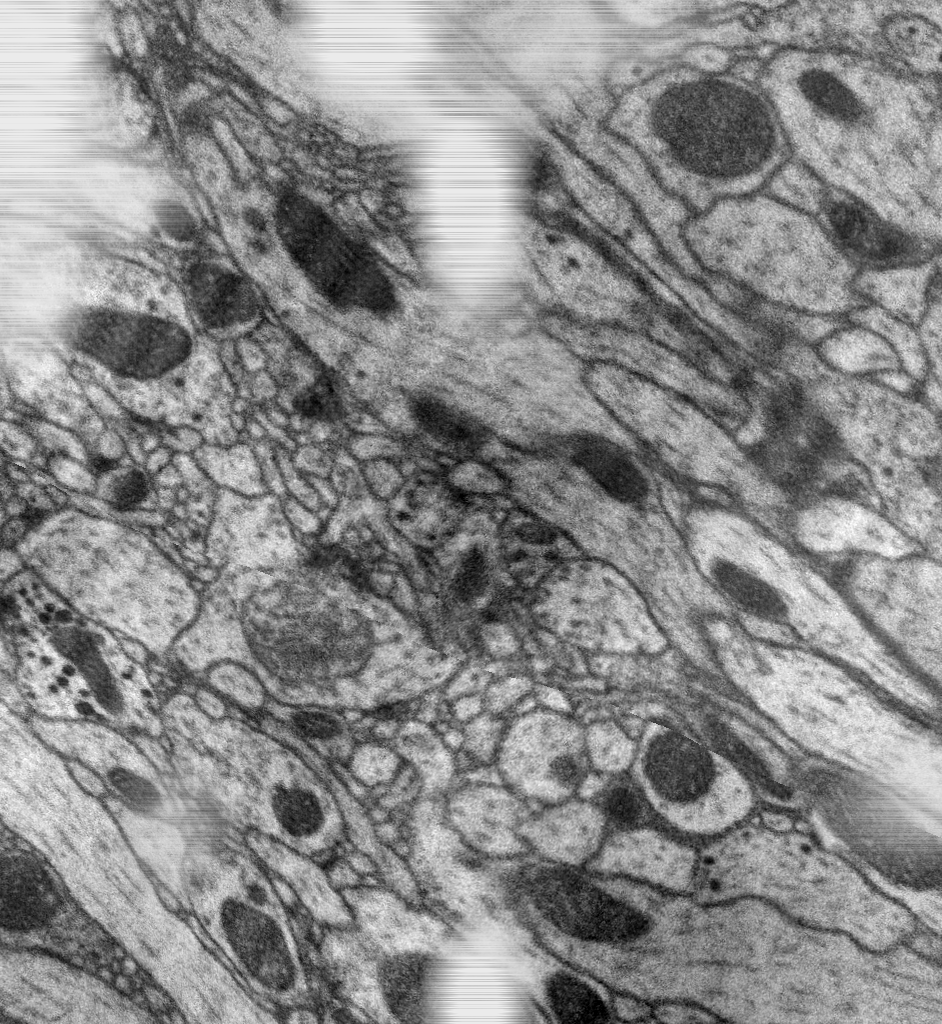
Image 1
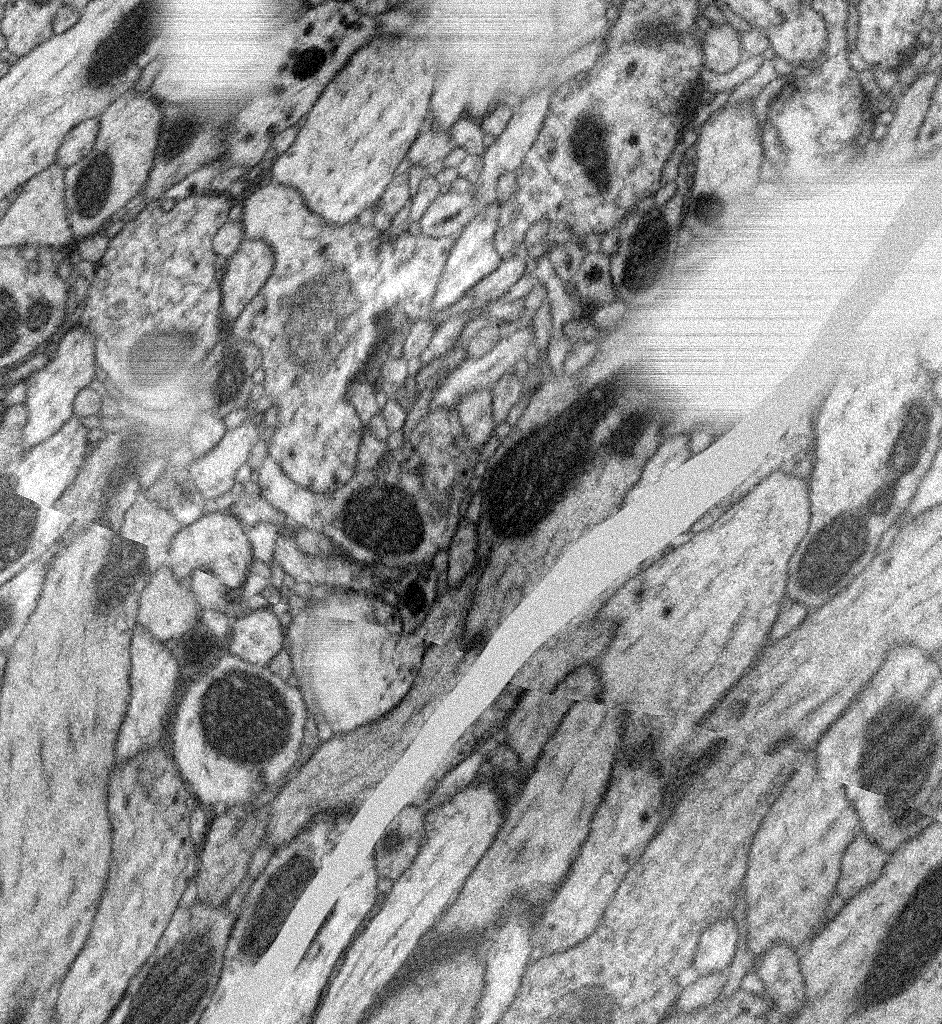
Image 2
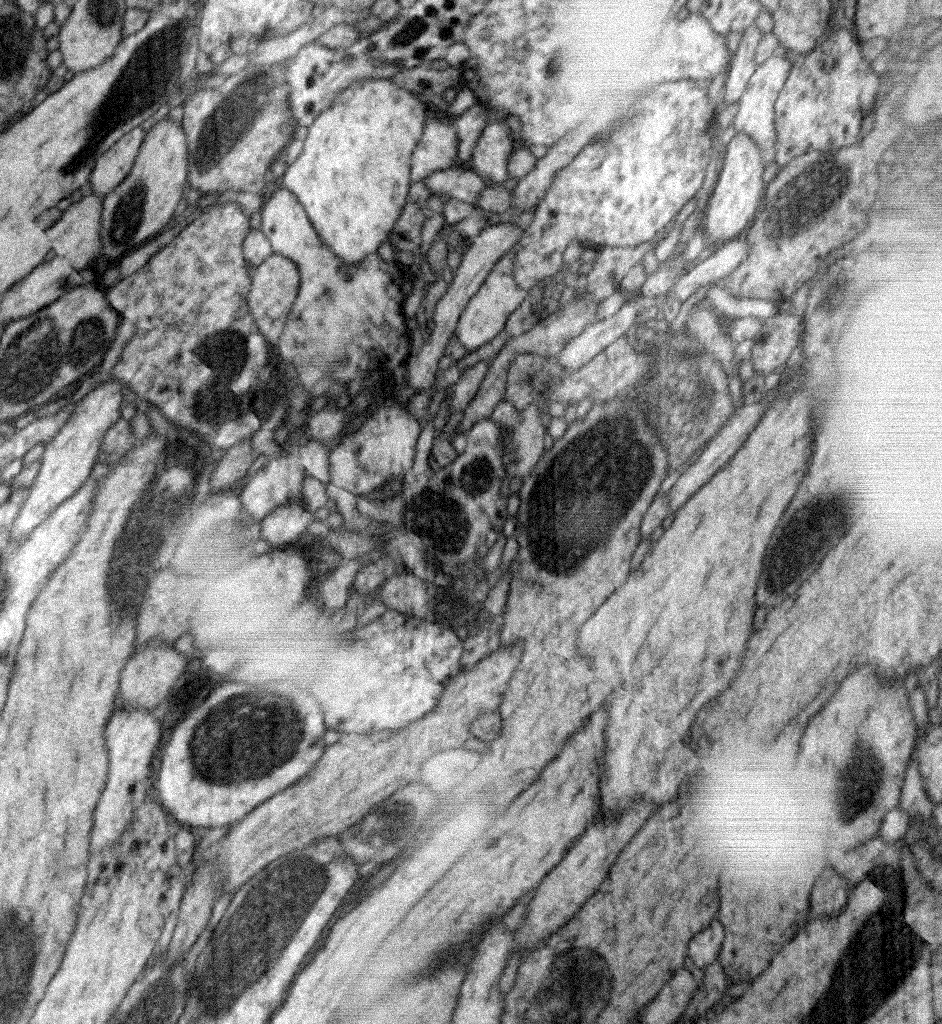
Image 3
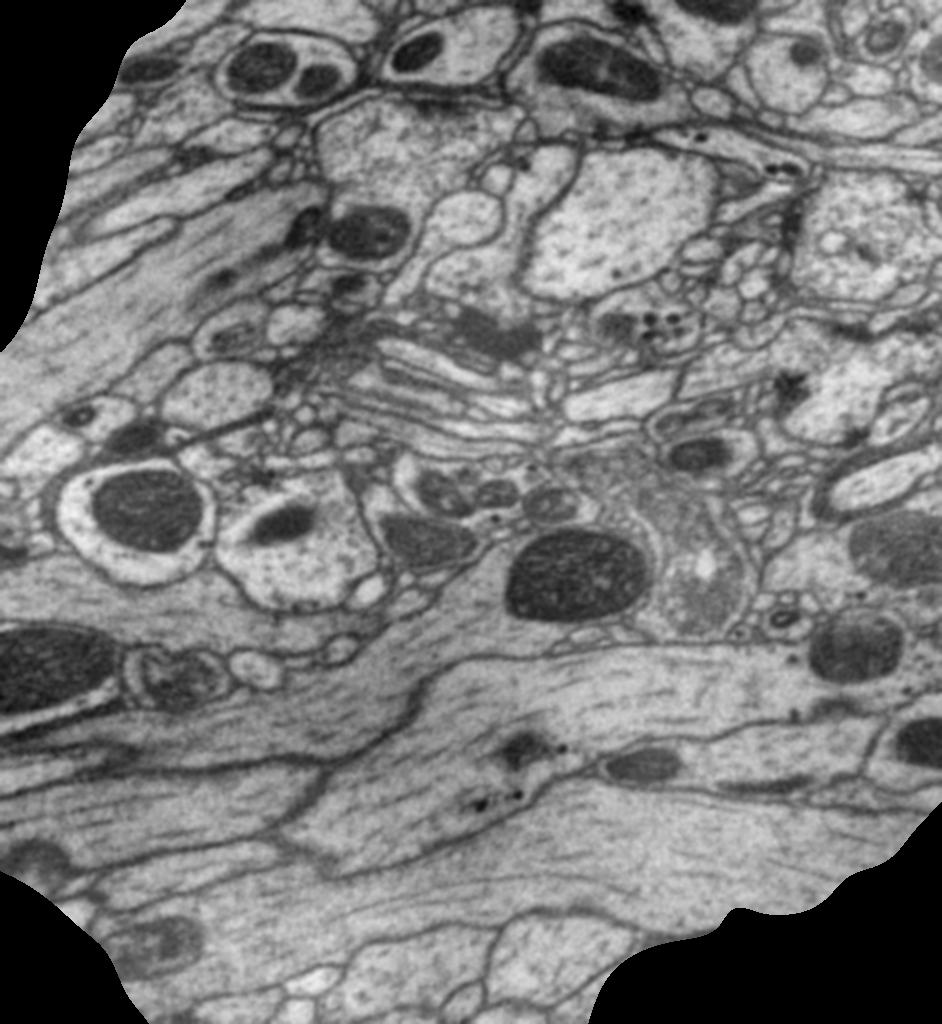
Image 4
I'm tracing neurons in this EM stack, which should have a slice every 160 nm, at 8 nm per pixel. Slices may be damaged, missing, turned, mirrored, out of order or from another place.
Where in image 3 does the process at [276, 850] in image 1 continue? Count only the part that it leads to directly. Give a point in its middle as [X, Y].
[68, 461]

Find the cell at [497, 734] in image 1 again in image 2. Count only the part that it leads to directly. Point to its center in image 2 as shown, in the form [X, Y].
[251, 509]

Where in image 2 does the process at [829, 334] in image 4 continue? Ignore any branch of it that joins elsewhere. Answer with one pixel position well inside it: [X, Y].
[601, 145]

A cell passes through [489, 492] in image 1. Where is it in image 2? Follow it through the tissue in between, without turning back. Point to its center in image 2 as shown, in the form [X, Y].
[464, 553]

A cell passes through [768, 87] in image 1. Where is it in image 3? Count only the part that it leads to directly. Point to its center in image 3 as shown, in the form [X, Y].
[899, 961]

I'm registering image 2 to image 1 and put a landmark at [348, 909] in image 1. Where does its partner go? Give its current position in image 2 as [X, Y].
[63, 414]

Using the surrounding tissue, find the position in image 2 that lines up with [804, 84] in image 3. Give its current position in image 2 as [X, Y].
[798, 105]

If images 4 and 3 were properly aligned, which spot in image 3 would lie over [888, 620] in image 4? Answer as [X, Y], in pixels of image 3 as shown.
[837, 252]

